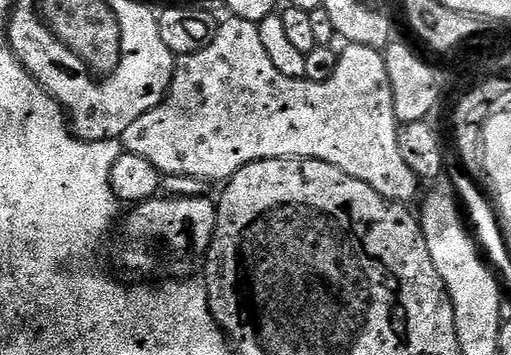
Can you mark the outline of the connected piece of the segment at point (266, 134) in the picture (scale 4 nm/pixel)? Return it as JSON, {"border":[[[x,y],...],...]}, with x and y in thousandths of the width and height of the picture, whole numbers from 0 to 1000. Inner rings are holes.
{"border":[[[454,45],[446,51],[440,68],[436,59],[425,76],[419,118],[411,118],[411,130],[403,130],[403,141],[387,141],[387,152],[372,152],[346,166],[344,200],[337,208],[337,237],[329,248],[327,270],[307,304],[278,321],[278,332],[270,332],[270,344],[247,355],[239,386],[241,425],[270,434],[270,445],[286,445],[286,456],[294,456],[294,468],[301,468],[323,499],[370,496],[376,507],[401,513],[413,513],[413,507],[444,513],[458,487],[474,479],[474,468],[507,451],[560,451],[566,445],[575,451],[628,451],[630,456],[646,456],[646,468],[661,468],[661,479],[685,490],[685,501],[701,501],[701,513],[716,513],[716,524],[740,535],[740,546],[748,546],[759,563],[775,563],[781,575],[804,577],[806,561],[814,552],[814,538],[826,527],[826,518],[810,490],[810,479],[802,479],[802,468],[795,468],[795,454],[787,448],[787,423],[779,423],[783,349],[773,327],[771,265],[765,262],[763,208],[757,206],[751,146],[746,138],[708,130],[706,124],[675,121],[671,132],[663,138],[661,197],[654,197],[654,220],[646,220],[646,231],[607,231],[599,223],[560,220],[560,208],[550,208],[536,189],[536,175],[528,175],[521,138],[513,132],[513,96],[503,59],[476,56],[464,45]]]}

